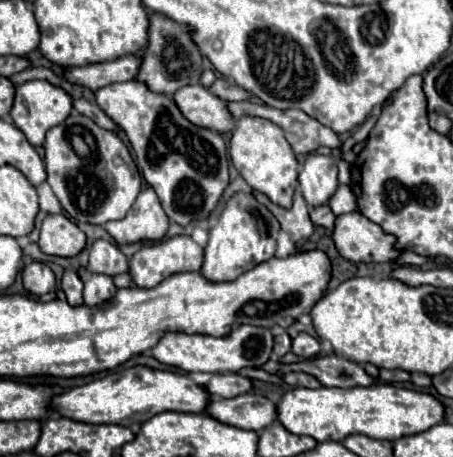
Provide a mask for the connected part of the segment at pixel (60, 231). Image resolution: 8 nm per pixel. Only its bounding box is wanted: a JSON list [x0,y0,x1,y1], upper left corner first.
[39,216,85,258]

